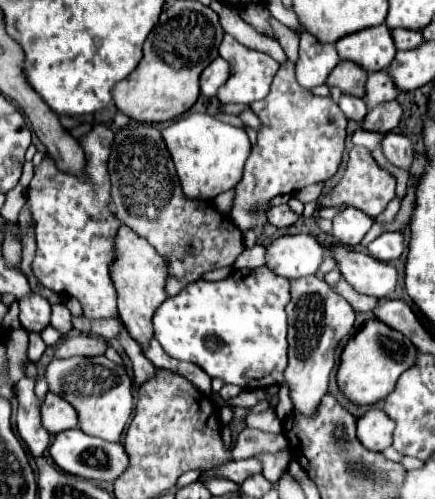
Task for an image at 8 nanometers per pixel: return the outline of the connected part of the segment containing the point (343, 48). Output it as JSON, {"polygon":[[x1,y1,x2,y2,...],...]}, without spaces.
{"polygon":[[385,24,349,34,337,40,335,48,341,60,351,60,367,72,387,70,397,52,397,48,393,46,391,32]]}

